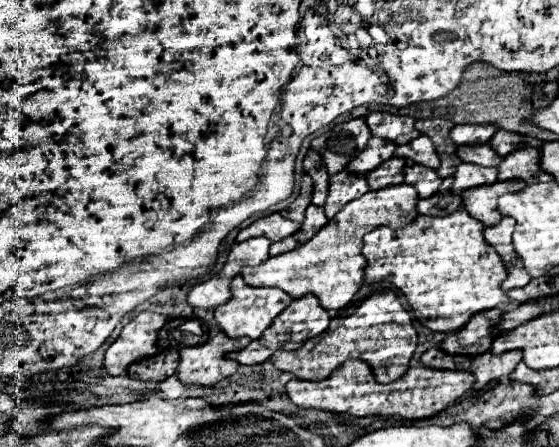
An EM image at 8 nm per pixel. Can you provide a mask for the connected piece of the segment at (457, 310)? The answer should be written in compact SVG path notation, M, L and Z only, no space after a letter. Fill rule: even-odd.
M463 208L443 218L419 216L415 222L401 230L375 228L363 240L363 256L367 258L365 280L391 282L397 286L407 296L415 318L433 332L455 332L463 328L473 314L497 308L505 300L505 292L501 290L501 284L507 278L505 264L501 256L485 242L483 224L469 216L469 212Z

